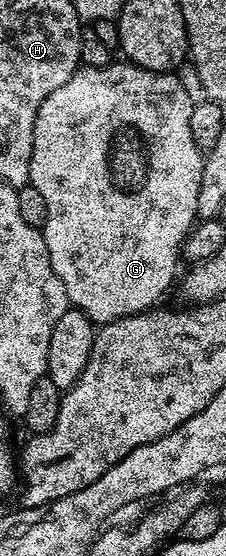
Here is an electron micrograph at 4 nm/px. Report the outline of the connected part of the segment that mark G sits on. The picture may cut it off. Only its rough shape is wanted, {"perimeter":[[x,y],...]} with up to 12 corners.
{"perimeter":[[176,72],[37,112],[51,267],[94,323],[154,308],[205,158]]}

